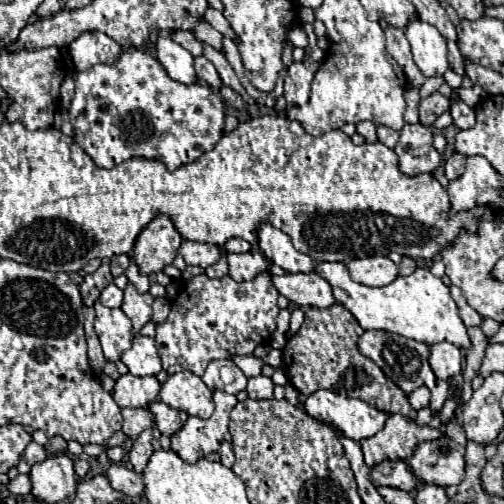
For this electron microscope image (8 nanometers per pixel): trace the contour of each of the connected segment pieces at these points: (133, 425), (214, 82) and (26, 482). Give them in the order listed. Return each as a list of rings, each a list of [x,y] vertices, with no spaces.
[[[122,408],[122,416],[124,416],[122,430],[124,434],[128,434],[128,442],[124,444],[124,448],[128,448],[144,428],[154,426],[154,416],[148,408]]]
[[[196,56],[196,58],[194,58],[194,68],[196,68],[196,76],[198,76],[198,80],[206,82],[210,88],[218,90],[218,88],[222,86],[222,80],[220,80],[216,68],[214,68],[212,62],[208,62],[204,56]]]
[[[18,474],[14,480],[8,482],[8,490],[14,494],[14,496],[26,496],[32,492],[32,480],[28,474]]]

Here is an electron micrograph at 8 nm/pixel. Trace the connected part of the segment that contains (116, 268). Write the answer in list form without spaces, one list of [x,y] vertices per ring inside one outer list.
[[[120,254],[120,256],[114,256],[114,258],[110,260],[110,268],[112,268],[112,276],[116,278],[116,276],[120,276],[122,272],[126,272],[126,268],[130,266],[130,262],[132,262],[132,258],[130,258],[128,254]]]

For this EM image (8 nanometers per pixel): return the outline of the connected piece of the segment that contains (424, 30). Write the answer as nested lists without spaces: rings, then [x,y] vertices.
[[[414,20],[406,26],[406,38],[412,46],[416,66],[426,78],[442,76],[448,70],[446,40],[434,26],[422,20]]]

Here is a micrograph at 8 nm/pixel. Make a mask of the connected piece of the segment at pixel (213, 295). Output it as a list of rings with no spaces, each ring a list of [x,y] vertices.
[[[268,272],[256,276],[252,282],[236,282],[229,275],[218,279],[208,278],[206,274],[198,274],[190,278],[176,296],[176,300],[172,300],[172,310],[166,322],[156,324],[156,348],[162,358],[162,368],[168,374],[188,370],[196,376],[202,376],[212,360],[228,360],[232,356],[252,354],[254,348],[266,344],[276,330],[276,316],[280,310],[276,298],[278,292],[272,286]]]

